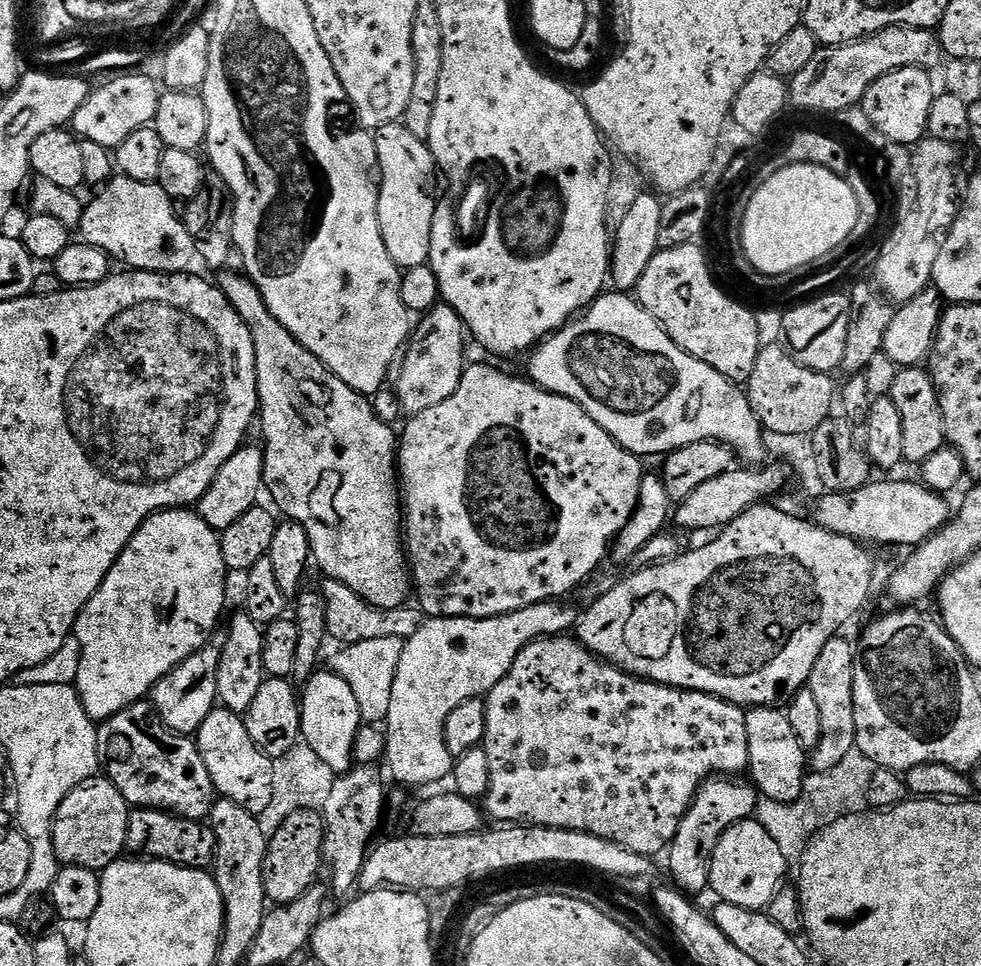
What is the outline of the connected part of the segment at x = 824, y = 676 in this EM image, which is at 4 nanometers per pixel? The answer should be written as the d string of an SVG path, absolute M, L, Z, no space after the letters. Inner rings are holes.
M843 635L833 636L826 646L822 646L822 654L818 654L818 662L814 662L814 670L810 670L810 678L806 687L810 694L814 694L814 706L818 706L818 718L822 721L822 734L818 746L811 753L810 768L812 772L825 772L846 758L856 747L856 727L854 726L854 647L848 640L843 640Z

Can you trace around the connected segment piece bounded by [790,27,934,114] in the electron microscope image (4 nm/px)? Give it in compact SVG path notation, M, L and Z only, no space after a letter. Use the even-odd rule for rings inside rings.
M888 27L863 36L861 40L835 46L817 47L816 53L790 80L791 107L809 108L812 112L836 112L843 114L850 107L859 105L866 89L878 78L894 69L921 67L934 48L934 36L931 31L921 28Z

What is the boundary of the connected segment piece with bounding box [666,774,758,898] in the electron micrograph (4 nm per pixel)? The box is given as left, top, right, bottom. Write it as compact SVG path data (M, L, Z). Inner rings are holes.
M717 774L704 781L678 826L678 834L674 834L672 843L666 849L668 872L672 875L671 883L675 887L692 898L696 898L699 892L709 891L712 851L716 843L731 824L737 824L742 818L751 817L755 813L752 811L756 808L756 800L758 793L755 787L748 782L743 784L740 778Z

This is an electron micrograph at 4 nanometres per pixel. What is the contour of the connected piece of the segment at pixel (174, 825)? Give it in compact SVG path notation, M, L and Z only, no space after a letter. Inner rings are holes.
M136 808L129 811L126 830L126 848L133 857L149 860L164 860L168 864L177 864L183 868L208 870L214 858L214 834L211 823L188 820L184 816L174 816L171 812L160 812L157 808Z

